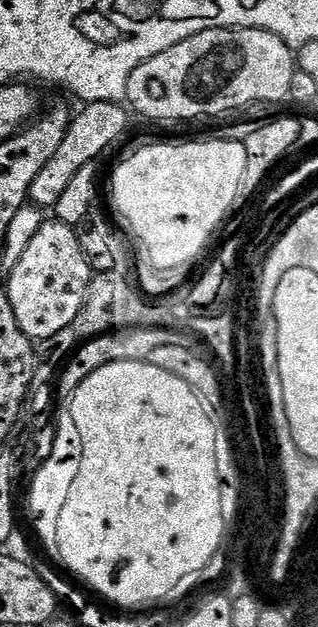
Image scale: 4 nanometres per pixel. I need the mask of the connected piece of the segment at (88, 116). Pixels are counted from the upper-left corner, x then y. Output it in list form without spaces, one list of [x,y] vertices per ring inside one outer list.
[[[94,102],[85,103],[81,108],[84,109],[73,115],[66,136],[58,145],[58,150],[51,155],[50,162],[46,162],[42,170],[38,170],[38,178],[34,178],[28,191],[28,200],[41,210],[55,209],[58,198],[62,198],[62,190],[66,190],[70,178],[74,178],[74,174],[78,174],[82,166],[96,164],[99,156],[123,134],[124,127],[128,124],[129,113],[127,111],[124,113],[120,104]]]

